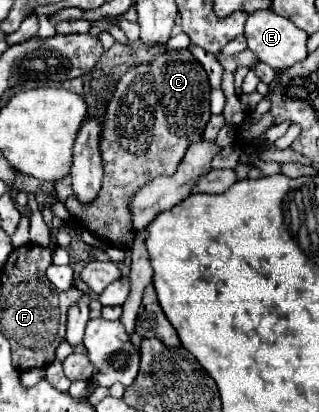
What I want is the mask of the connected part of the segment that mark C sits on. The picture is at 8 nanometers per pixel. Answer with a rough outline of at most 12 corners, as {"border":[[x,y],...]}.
{"border":[[189,49],[129,67],[99,135],[105,169],[71,219],[131,247],[133,191],[173,175],[211,117]]}

